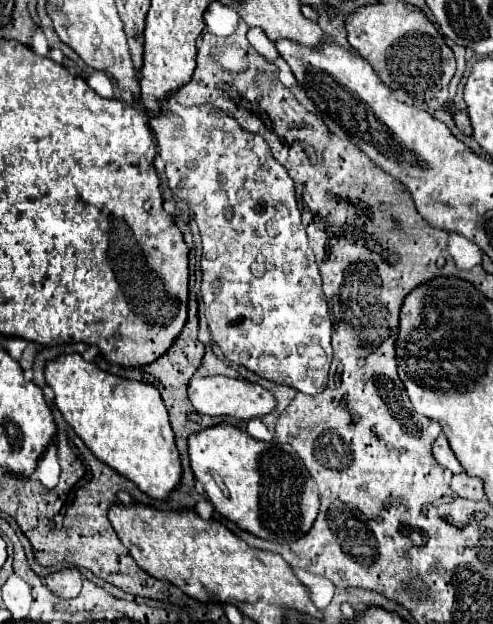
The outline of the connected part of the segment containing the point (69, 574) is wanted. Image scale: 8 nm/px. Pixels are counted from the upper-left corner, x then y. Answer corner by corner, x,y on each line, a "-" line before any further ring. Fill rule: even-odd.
62,568
44,578
46,586
60,598
74,598
82,590
82,574
76,568

